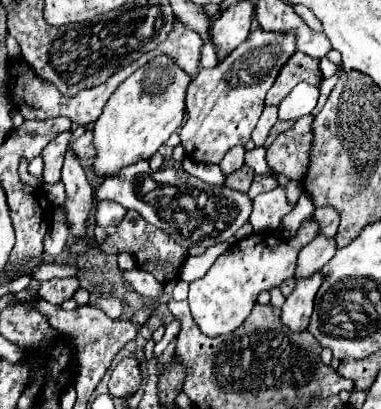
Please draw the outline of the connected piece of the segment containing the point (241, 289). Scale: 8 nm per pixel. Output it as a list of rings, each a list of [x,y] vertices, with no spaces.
[[[306,219],[293,240],[279,240],[273,232],[251,234],[221,254],[201,280],[189,284],[189,306],[199,330],[211,338],[235,332],[235,328],[239,328],[251,314],[261,292],[269,292],[271,288],[281,286],[287,278],[293,278],[299,250],[317,237],[318,230],[317,222]]]

